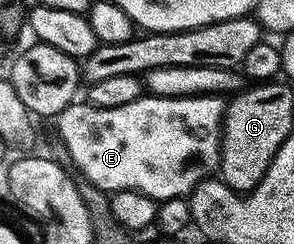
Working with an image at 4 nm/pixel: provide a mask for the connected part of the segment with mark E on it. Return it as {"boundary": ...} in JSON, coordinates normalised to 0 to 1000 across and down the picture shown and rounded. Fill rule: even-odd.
{"boundary":[[[483,389],[459,422],[432,422],[432,439],[374,447],[340,447],[299,422],[252,422],[187,484],[187,512],[248,656],[245,689],[262,689],[316,770],[340,775],[357,799],[422,775],[473,783],[544,832],[599,807],[639,811],[680,742],[748,697],[752,512],[765,496],[769,426],[769,402],[752,389],[595,406]]]}

